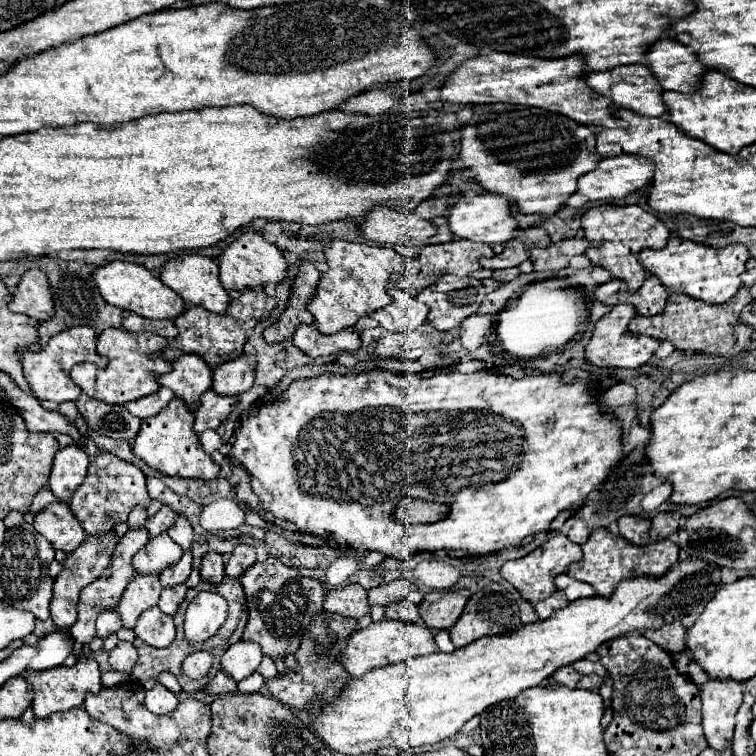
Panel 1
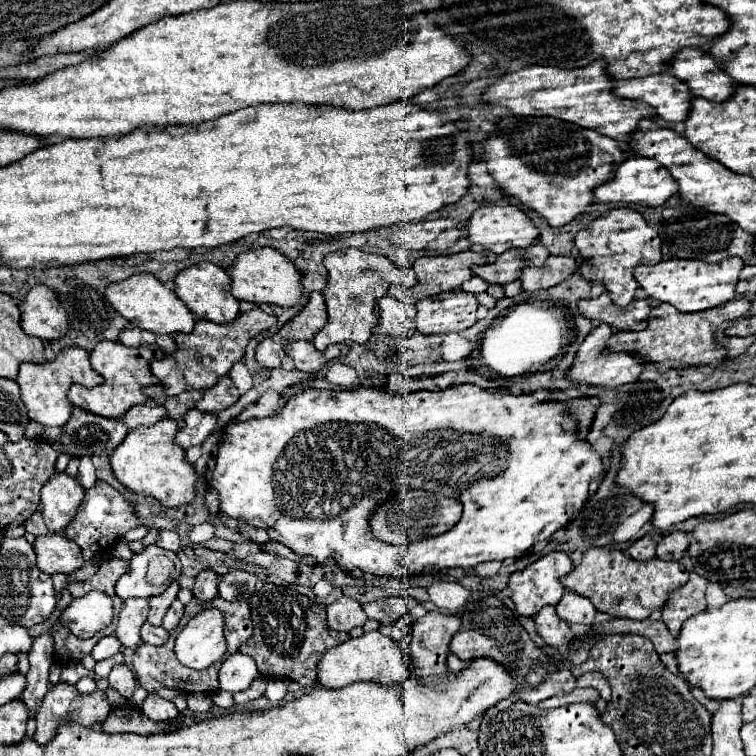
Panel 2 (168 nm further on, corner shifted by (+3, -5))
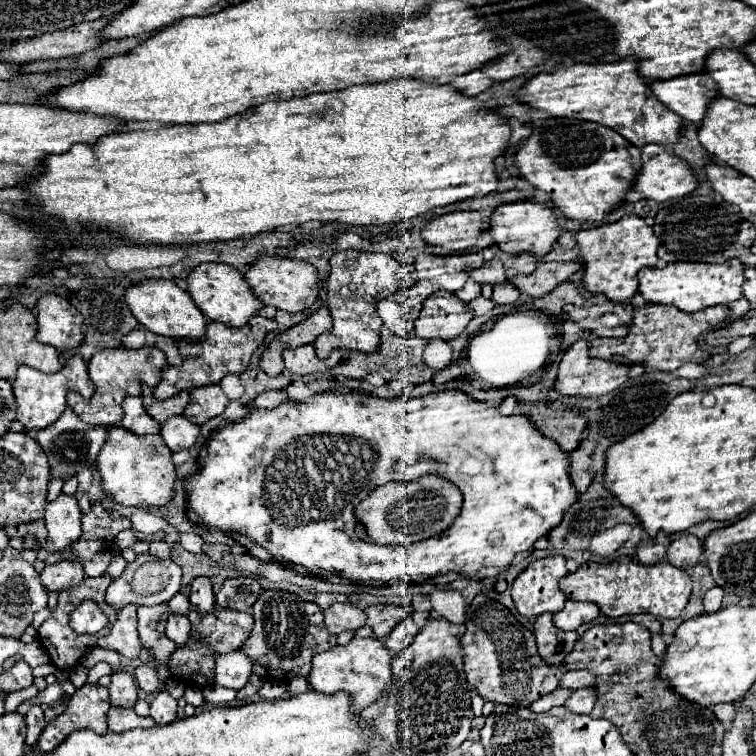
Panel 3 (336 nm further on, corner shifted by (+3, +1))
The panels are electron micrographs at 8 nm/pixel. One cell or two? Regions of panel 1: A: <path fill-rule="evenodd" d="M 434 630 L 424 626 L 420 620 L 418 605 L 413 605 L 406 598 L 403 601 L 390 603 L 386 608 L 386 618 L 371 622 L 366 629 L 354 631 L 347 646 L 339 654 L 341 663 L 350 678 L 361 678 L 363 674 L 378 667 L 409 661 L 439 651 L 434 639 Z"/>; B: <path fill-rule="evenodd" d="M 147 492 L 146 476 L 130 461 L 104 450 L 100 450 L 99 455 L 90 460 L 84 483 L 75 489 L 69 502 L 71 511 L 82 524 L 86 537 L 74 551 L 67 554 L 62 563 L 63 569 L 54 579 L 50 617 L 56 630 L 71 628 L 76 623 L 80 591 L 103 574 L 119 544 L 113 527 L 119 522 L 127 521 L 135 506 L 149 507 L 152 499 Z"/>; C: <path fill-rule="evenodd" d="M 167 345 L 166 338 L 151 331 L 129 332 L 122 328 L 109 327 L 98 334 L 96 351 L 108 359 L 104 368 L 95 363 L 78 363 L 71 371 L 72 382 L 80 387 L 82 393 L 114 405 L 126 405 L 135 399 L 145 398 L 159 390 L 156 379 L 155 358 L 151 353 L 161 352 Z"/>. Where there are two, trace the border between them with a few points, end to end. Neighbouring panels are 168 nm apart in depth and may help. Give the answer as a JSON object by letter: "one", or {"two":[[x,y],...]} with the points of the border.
{"A":{"two":[[385,618],[398,619],[404,622],[420,621]]},"B":{"two":[[112,528],[104,533],[86,535]]},"C":"one"}

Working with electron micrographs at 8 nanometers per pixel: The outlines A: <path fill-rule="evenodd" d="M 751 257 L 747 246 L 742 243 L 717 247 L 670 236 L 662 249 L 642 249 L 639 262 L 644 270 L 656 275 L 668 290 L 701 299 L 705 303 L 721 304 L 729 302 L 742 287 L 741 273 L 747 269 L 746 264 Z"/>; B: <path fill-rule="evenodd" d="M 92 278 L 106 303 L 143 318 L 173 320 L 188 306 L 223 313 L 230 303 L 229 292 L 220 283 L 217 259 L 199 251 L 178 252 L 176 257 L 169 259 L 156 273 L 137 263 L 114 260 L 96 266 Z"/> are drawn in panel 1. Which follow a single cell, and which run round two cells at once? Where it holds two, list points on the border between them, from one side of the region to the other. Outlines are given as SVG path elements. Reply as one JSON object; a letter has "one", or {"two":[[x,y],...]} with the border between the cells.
{"A":"one","B":{"two":[[156,272],[156,275],[187,306]]}}

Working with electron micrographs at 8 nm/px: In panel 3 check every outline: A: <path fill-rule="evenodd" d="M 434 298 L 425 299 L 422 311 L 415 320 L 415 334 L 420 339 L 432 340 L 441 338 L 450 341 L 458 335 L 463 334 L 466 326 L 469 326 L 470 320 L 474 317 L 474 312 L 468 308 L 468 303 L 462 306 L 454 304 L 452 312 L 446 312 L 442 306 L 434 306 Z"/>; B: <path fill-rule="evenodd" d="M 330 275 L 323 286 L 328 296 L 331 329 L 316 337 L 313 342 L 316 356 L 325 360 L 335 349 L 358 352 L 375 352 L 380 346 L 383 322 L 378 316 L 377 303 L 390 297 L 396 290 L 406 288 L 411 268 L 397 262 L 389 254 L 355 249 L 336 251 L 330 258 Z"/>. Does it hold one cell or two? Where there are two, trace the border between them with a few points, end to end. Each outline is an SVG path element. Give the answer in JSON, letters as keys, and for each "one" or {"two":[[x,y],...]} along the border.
{"A":"one","B":"one"}

